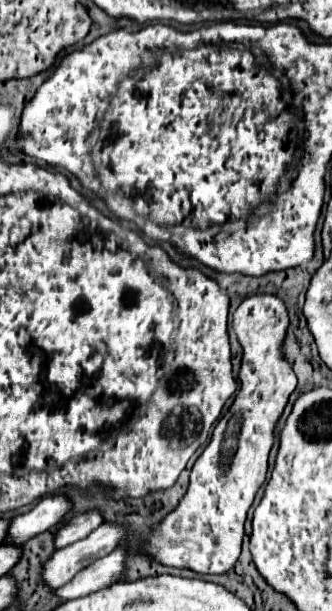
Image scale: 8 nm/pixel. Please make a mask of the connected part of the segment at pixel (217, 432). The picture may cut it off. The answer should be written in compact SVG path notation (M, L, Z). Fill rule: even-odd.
M252 295L252 297L244 299L240 303L240 307L234 311L234 331L236 331L238 341L244 349L244 359L242 359L242 367L240 367L240 375L238 375L240 389L234 397L230 411L218 420L219 423L216 424L212 432L208 447L196 459L190 473L187 492L184 499L180 501L178 509L168 513L166 519L160 525L156 525L156 529L150 537L150 555L156 561L160 561L162 565L180 567L180 569L186 567L186 569L192 569L196 573L214 573L214 575L226 573L228 569L234 567L234 563L240 555L240 547L242 547L246 513L254 501L256 491L266 481L268 455L270 455L270 449L272 449L274 439L276 439L276 425L284 413L284 407L288 403L290 393L296 387L296 375L280 351L280 345L286 337L286 327L288 327L288 311L286 311L286 305L282 303L282 299L278 299L276 295ZM232 419L240 421L240 429L236 433L238 449L230 457L230 463L224 469L222 447L224 447L228 423Z

